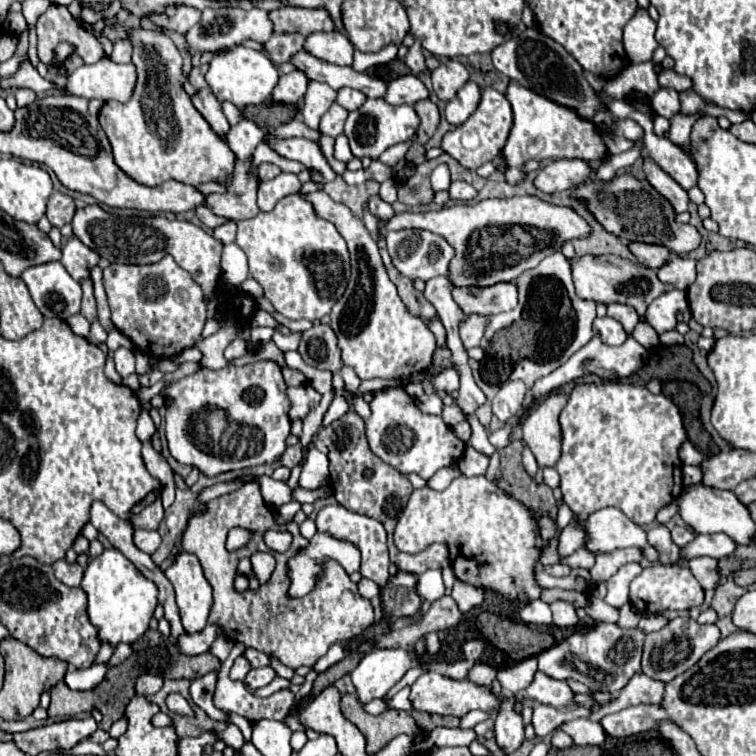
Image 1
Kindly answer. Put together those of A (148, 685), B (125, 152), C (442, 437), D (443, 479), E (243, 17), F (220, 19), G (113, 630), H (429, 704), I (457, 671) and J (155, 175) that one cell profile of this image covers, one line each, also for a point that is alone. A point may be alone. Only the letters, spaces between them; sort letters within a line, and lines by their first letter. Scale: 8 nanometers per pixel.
A
B J
C
D
E F
G
H
I

